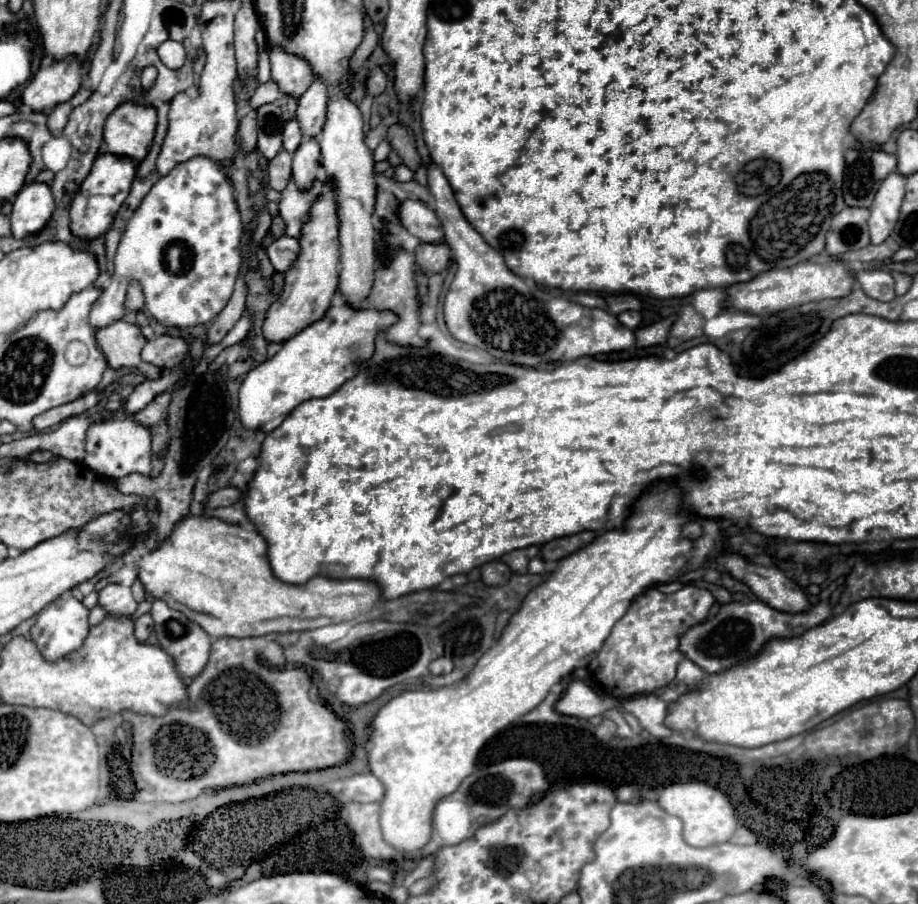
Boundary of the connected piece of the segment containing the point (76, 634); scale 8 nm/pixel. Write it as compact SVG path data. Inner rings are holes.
M70 593L58 597L46 609L42 609L36 615L36 623L32 625L32 631L30 631L32 633L32 641L36 643L36 649L40 651L40 655L46 661L60 661L60 659L70 657L74 651L78 651L84 645L84 639L90 633L88 613L90 611L82 605L82 601L78 601Z

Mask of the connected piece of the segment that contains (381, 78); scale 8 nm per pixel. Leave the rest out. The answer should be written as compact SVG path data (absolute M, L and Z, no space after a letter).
M374 67L368 77L368 89L372 95L380 95L386 89L386 73L380 67Z

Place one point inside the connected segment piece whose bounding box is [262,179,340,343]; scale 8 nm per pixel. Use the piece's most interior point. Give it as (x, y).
(309, 285)

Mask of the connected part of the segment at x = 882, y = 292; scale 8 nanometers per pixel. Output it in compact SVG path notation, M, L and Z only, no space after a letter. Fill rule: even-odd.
M860 271L856 273L858 283L862 285L864 293L878 301L892 301L894 295L894 277L888 271Z

